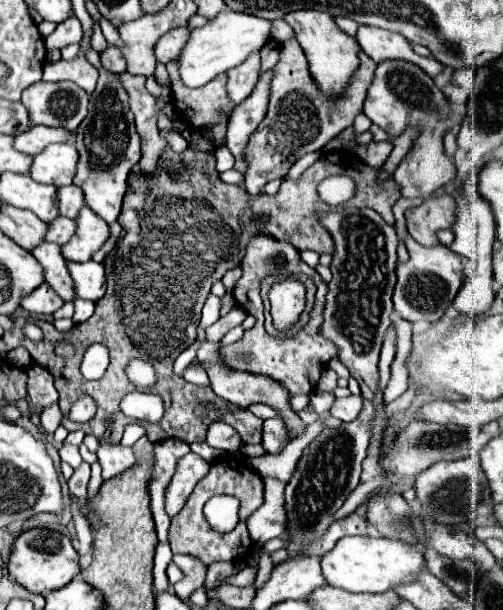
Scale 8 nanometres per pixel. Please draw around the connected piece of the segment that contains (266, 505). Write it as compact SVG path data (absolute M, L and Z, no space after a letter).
M265 478L265 502L249 518L249 534L253 542L265 544L271 538L287 534L287 512L285 512L285 486L273 478Z

